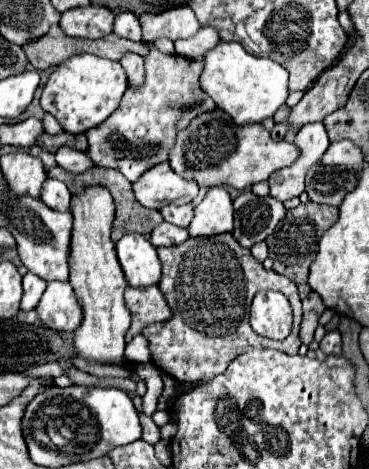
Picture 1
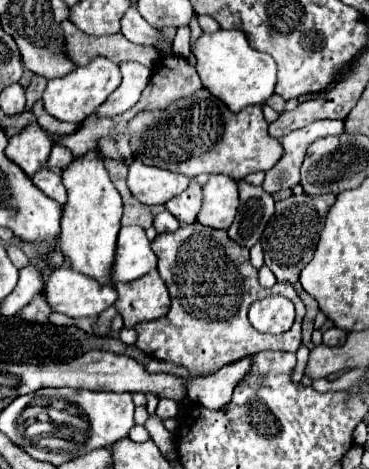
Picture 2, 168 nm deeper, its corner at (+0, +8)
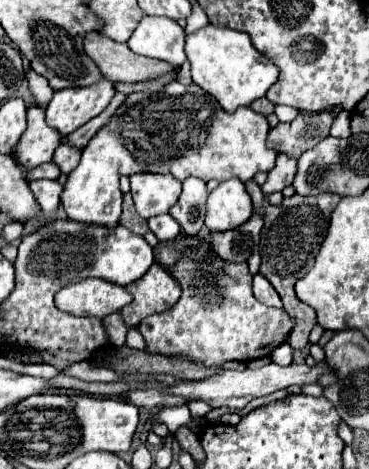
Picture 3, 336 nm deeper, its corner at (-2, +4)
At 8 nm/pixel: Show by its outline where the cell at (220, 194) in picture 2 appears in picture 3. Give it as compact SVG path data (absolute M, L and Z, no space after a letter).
M238 178L220 182L208 196L206 228L212 232L234 230L242 226L254 212L254 204Z

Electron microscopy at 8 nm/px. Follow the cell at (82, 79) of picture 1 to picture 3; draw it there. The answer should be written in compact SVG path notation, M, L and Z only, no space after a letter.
M106 78L88 88L58 90L46 108L46 124L58 130L62 136L68 136L98 116L110 104L114 94L116 90Z

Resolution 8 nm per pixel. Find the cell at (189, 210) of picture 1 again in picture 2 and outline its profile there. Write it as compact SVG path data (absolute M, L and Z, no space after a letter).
M192 180L188 190L184 190L180 196L168 200L164 206L170 214L174 214L178 218L178 222L182 226L192 224L192 222L196 222L196 214L200 212L200 206L202 206L202 188L196 184L196 180Z

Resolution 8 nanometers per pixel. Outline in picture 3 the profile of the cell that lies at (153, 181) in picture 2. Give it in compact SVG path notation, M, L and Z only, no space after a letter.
M132 174L130 186L136 212L142 218L168 212L182 192L182 184L168 174Z

